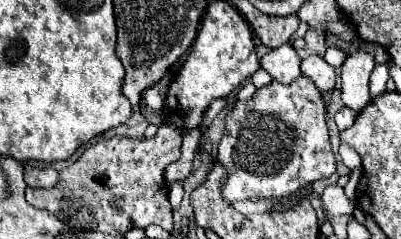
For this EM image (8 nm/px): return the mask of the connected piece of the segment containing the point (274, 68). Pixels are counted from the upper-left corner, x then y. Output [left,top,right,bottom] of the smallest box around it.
[261,43,301,83]

